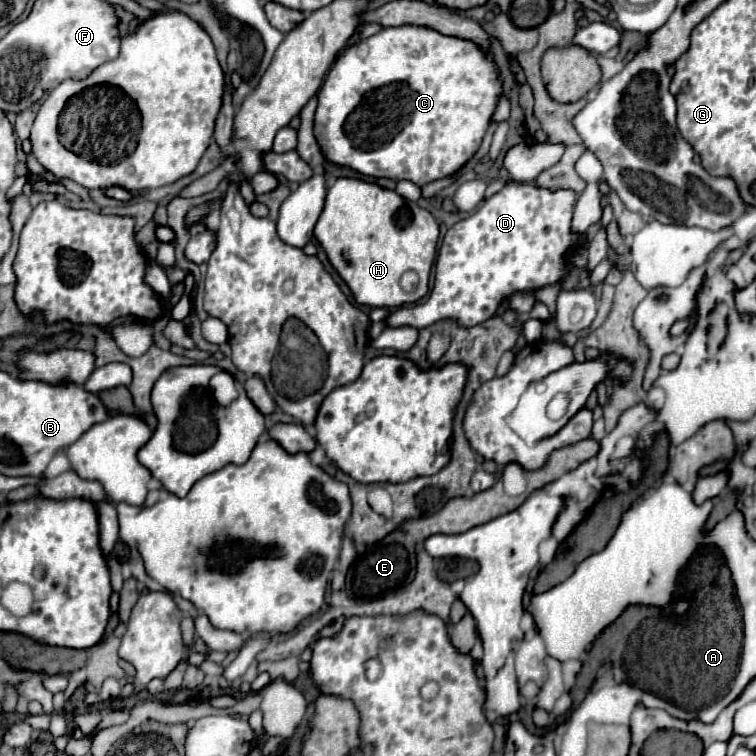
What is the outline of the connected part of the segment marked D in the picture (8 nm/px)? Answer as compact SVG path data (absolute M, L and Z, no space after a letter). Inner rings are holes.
M507 182L497 194L485 200L485 204L469 218L457 222L451 226L443 238L443 244L439 248L439 258L435 266L435 278L437 286L431 290L431 296L427 302L417 304L413 308L399 308L393 314L387 316L389 328L427 328L443 318L455 318L461 326L475 326L479 322L485 322L497 312L497 306L503 298L517 290L539 290L547 284L553 284L561 280L567 272L565 264L565 252L569 248L579 246L581 236L571 232L571 216L575 206L575 194L569 190L549 192L539 190L533 186L519 186L513 182Z

